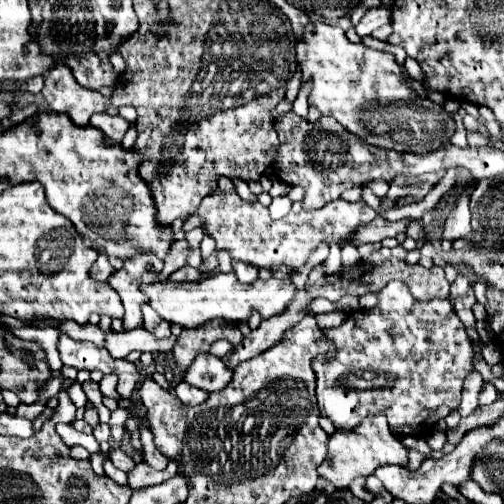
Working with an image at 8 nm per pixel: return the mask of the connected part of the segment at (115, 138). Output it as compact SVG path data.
M95 113L91 117L91 125L97 127L99 131L103 131L105 143L109 143L109 145L119 145L129 129L129 123L123 117L107 115L107 113Z

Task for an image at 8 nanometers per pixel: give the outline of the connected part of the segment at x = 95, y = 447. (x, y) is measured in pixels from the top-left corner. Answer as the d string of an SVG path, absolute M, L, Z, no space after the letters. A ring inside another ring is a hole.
M58 423L55 430L63 442L69 447L81 445L91 454L98 452L102 453L99 443L92 434L78 432L70 424L65 423Z

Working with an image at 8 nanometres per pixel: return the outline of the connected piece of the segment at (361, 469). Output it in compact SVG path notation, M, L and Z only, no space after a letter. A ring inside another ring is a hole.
M377 415L373 419L363 419L353 431L337 429L327 441L327 459L319 465L317 473L321 479L333 483L335 489L345 489L355 477L371 475L379 465L385 463L405 463L407 449L403 443L389 431L385 423L385 415Z

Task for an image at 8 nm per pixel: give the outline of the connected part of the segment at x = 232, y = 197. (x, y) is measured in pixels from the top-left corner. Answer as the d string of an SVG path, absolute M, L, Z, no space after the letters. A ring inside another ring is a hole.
M213 189L201 201L195 215L201 219L201 229L211 239L215 239L217 251L225 249L231 253L233 259L239 259L255 267L275 269L277 265L287 265L291 269L299 269L301 265L305 265L307 255L315 251L321 241L329 241L337 245L347 243L347 239L357 229L357 225L371 221L375 217L375 211L363 201L349 203L349 201L337 199L327 203L323 209L301 211L301 213L291 211L283 219L273 221L269 217L269 209L263 207L261 203L247 203L237 195L237 191Z

